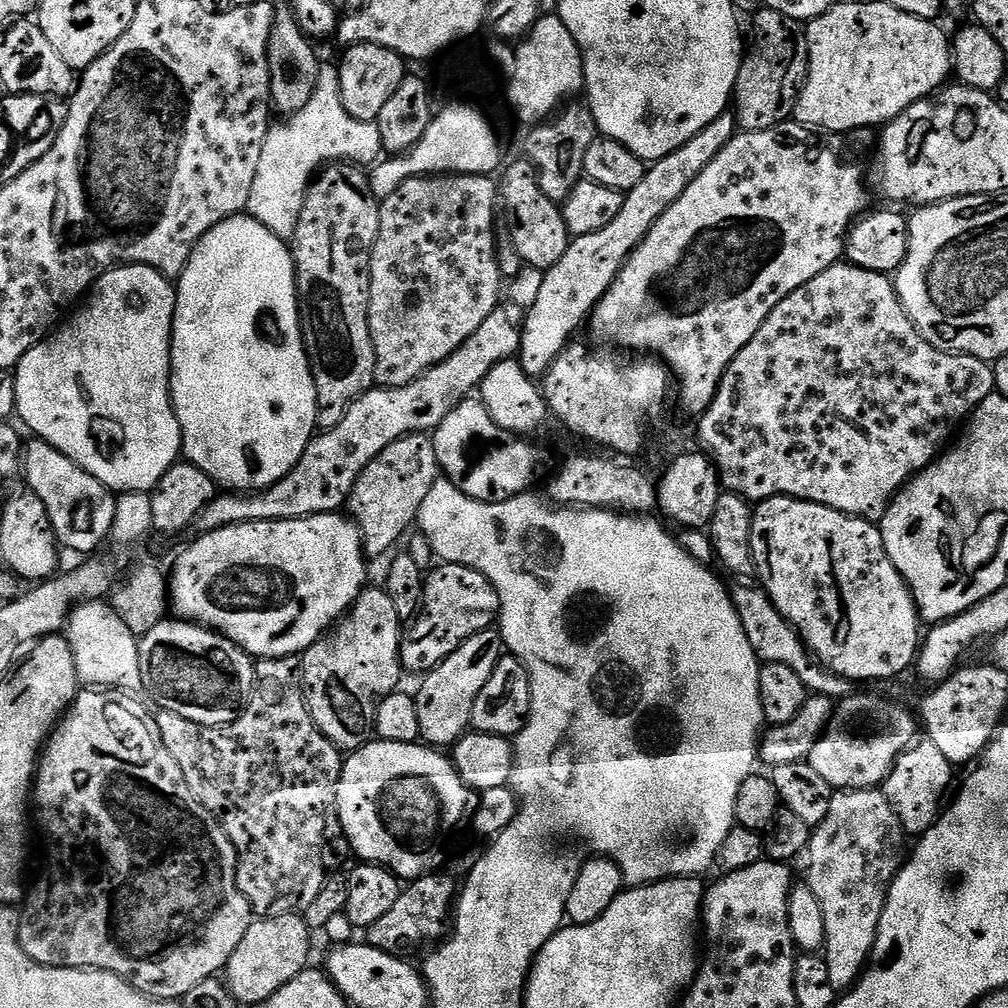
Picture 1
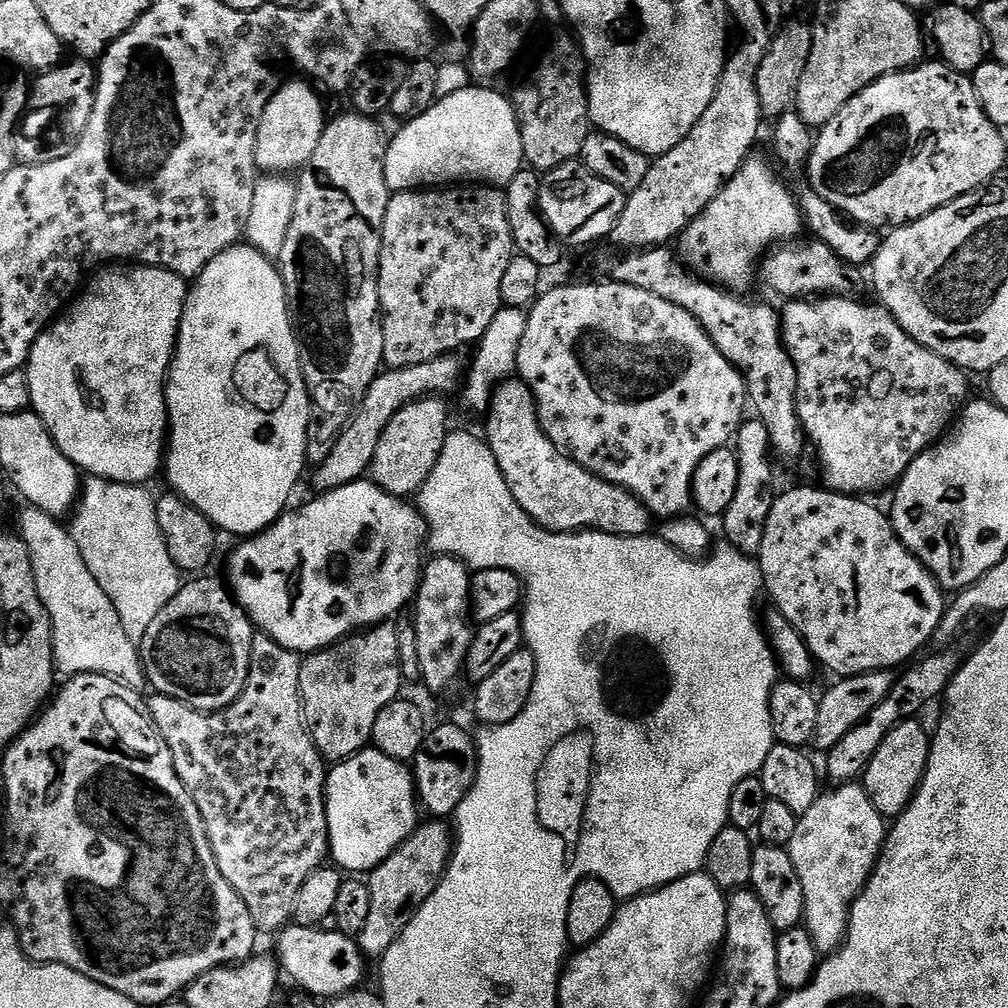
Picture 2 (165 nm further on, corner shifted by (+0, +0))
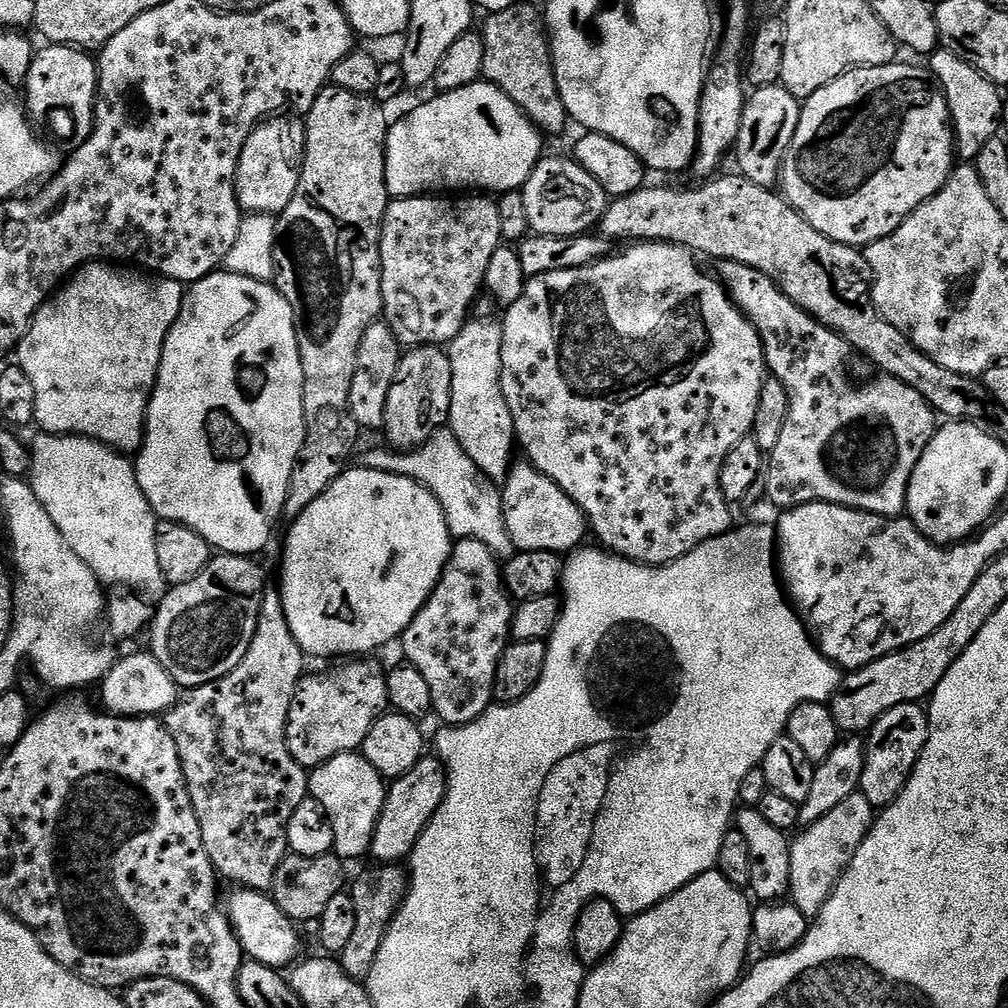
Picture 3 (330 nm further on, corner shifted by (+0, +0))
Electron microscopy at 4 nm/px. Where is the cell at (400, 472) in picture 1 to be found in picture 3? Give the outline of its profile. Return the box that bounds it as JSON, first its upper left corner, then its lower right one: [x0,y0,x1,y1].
[382,346,452,454]

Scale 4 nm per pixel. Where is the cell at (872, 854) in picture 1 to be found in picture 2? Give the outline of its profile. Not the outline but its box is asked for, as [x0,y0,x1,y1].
[787,783,886,954]

